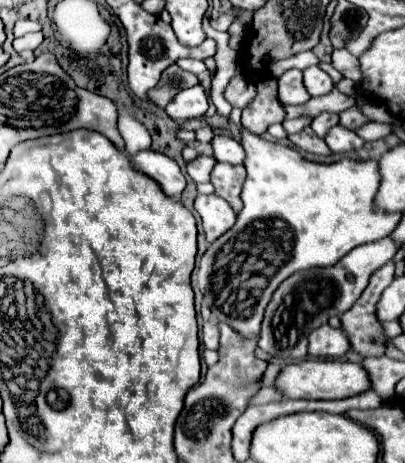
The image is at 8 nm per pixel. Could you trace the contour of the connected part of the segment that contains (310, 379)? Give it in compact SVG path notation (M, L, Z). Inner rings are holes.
M303 360L299 364L287 364L277 382L277 390L283 394L283 398L305 398L305 400L339 400L339 398L351 398L361 392L371 390L369 374L365 374L365 368L355 362L345 360Z

